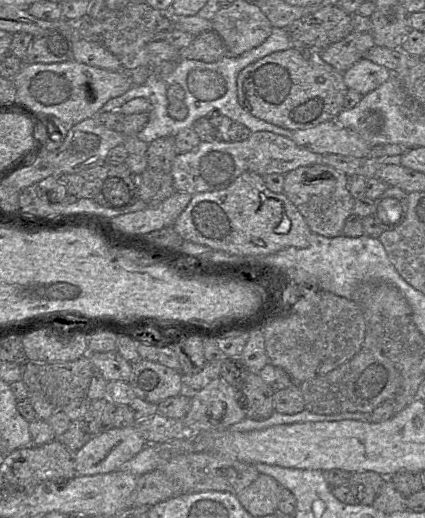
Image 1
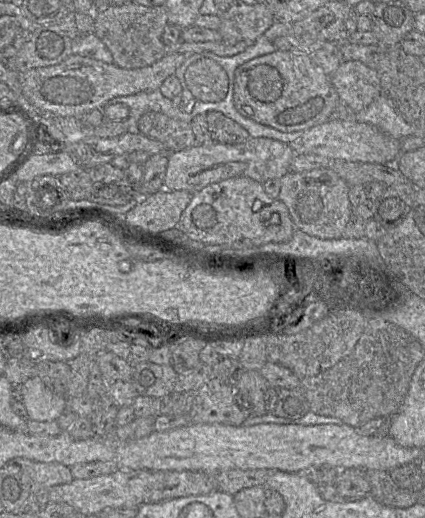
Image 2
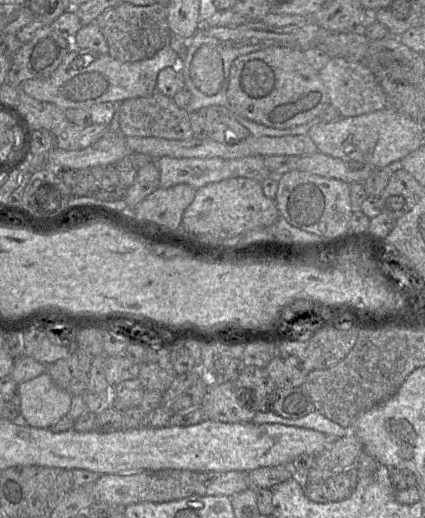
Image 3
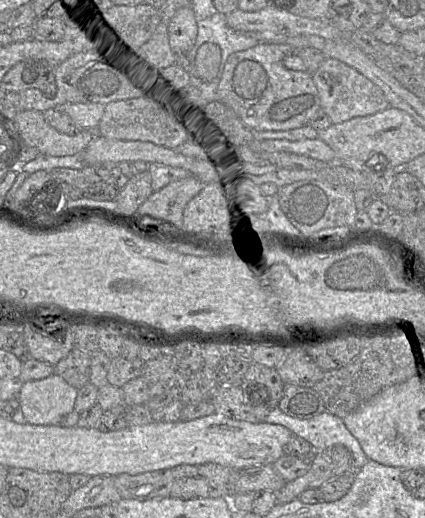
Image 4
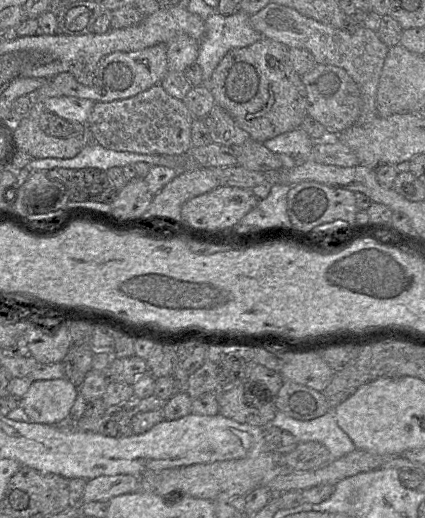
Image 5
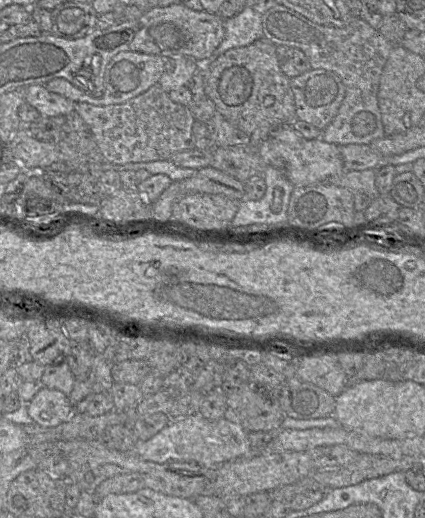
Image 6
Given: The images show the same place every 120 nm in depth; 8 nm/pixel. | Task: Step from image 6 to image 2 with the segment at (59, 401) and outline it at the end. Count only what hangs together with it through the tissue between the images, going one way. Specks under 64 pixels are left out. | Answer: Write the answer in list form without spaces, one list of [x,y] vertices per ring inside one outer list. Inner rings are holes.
[[[35,375],[22,384],[22,395],[31,420],[57,420],[67,407],[67,399],[52,391]]]

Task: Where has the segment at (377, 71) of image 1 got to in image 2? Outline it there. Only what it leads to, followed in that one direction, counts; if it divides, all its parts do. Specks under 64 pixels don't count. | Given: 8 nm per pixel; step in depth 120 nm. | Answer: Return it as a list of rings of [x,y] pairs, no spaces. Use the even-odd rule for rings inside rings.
[[[343,61],[330,78],[340,101],[354,114],[380,96],[380,81],[376,70],[360,61]]]

